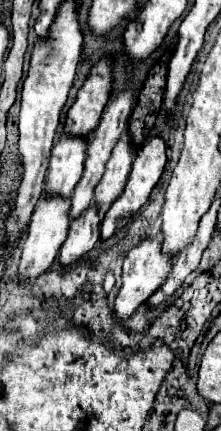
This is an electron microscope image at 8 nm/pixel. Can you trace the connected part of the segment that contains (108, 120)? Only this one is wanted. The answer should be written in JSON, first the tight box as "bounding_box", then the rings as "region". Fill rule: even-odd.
{"bounding_box":[70,90,134,220],"region":[[[124,90],[118,94],[118,98],[114,102],[110,102],[102,114],[100,124],[94,130],[94,136],[88,144],[88,152],[86,152],[86,164],[84,164],[84,174],[82,180],[78,182],[78,186],[72,192],[72,208],[70,208],[70,220],[76,220],[76,216],[80,216],[80,212],[84,212],[84,208],[88,208],[88,204],[92,204],[92,196],[94,196],[94,188],[100,182],[108,156],[112,154],[112,148],[116,144],[116,140],[120,140],[120,136],[126,132],[126,124],[132,112],[132,102],[134,102],[134,90]]]}

